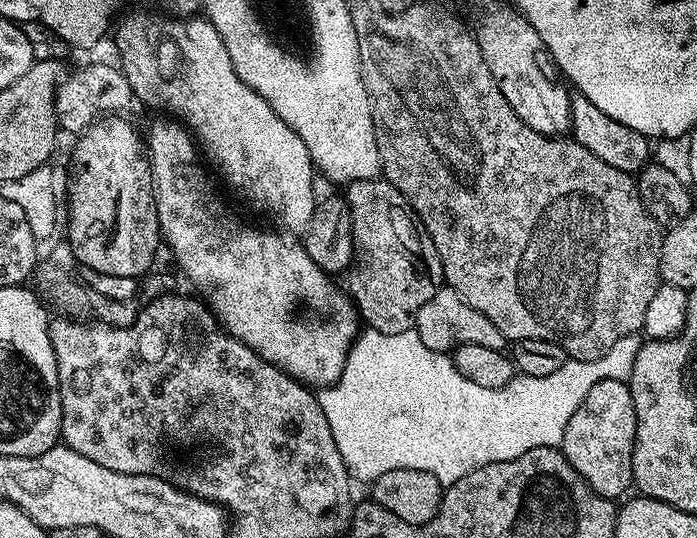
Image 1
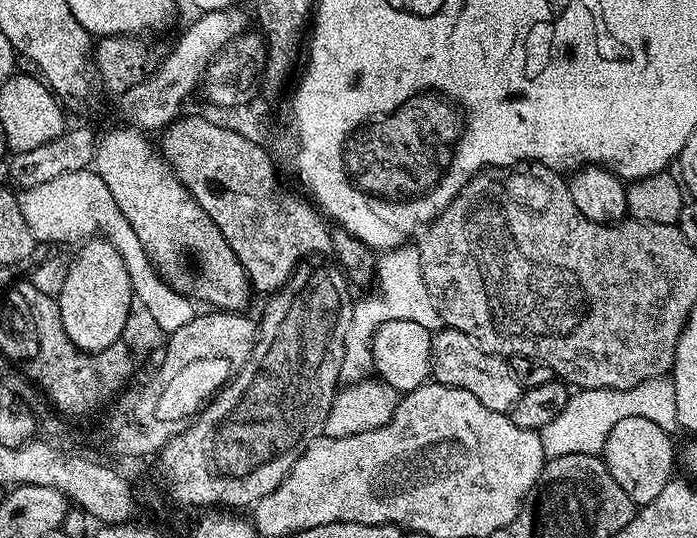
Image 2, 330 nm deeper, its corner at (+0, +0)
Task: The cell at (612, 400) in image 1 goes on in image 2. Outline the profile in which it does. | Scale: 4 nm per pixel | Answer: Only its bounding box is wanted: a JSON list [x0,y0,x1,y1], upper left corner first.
[602,418,676,506]

